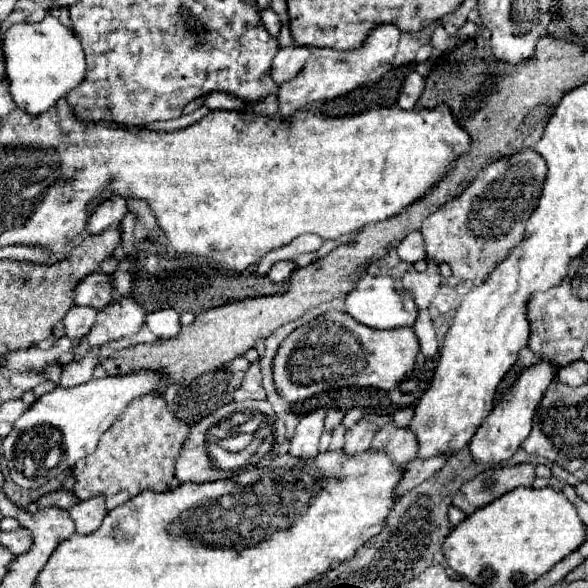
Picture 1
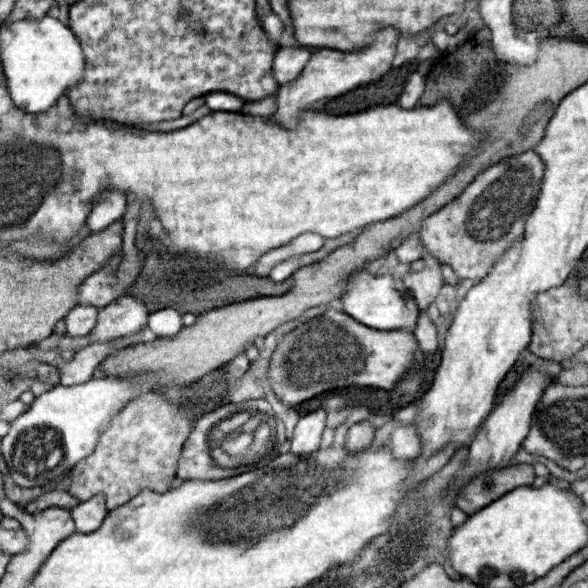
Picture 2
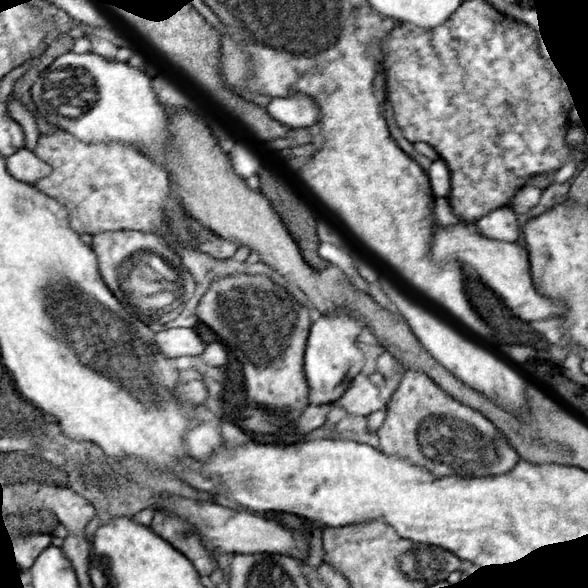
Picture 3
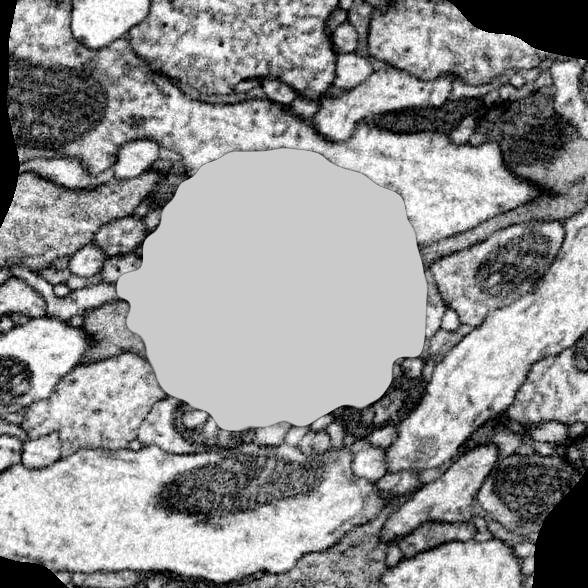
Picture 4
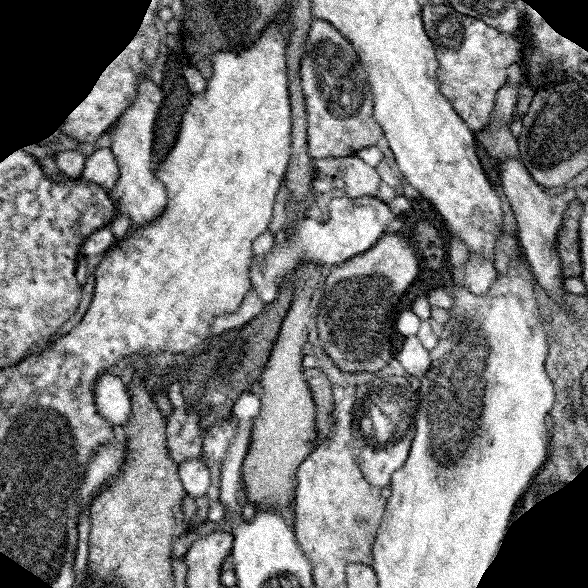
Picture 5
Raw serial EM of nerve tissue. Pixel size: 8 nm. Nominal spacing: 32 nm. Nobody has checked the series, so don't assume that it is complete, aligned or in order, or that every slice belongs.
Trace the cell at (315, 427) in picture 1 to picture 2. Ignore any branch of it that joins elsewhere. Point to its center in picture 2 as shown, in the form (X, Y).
(306, 440)

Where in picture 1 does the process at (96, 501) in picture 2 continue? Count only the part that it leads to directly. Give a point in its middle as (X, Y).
(88, 515)

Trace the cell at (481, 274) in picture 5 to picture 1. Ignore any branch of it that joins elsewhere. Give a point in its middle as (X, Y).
(401, 443)

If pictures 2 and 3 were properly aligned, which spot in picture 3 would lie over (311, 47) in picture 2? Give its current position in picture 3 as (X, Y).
(523, 238)

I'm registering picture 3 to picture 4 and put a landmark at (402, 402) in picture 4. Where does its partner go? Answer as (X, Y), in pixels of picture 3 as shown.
(277, 433)

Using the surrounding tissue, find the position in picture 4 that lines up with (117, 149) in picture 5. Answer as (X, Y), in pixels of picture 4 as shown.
(373, 79)

